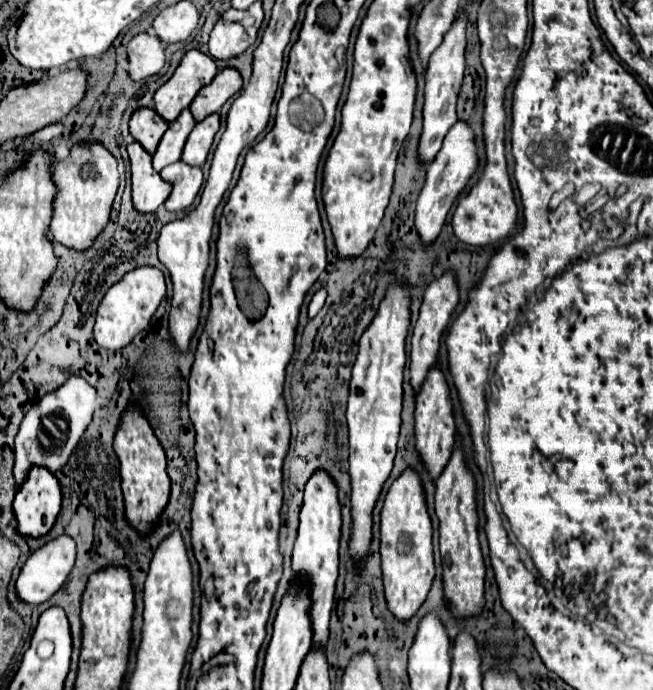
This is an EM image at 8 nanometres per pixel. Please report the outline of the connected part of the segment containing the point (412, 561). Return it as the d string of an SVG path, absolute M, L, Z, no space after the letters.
M406 469L392 485L382 507L380 525L380 553L382 553L382 581L386 605L392 617L400 623L408 623L420 605L424 603L430 585L434 581L434 555L432 555L432 525L426 511L424 491L420 477Z

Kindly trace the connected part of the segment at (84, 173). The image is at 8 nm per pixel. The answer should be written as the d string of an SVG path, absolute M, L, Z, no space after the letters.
M100 143L74 145L70 157L54 165L52 179L58 187L54 199L54 217L50 223L52 239L74 251L88 251L110 221L112 203L120 183L116 159Z

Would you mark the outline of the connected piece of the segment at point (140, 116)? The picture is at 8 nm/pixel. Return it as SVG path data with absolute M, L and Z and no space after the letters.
M150 107L136 109L130 119L130 133L132 137L152 155L168 129L168 123Z

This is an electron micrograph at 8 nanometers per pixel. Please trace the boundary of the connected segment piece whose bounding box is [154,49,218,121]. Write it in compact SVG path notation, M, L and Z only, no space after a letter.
M198 49L188 51L174 75L156 91L156 111L166 121L174 121L180 111L192 103L196 93L214 79L216 71L216 63L210 55L204 55Z

